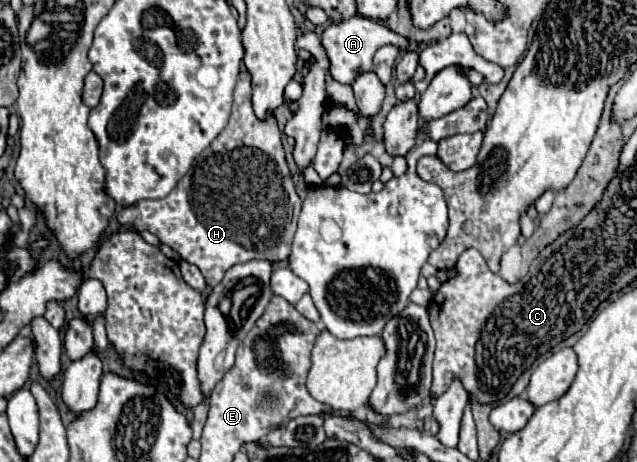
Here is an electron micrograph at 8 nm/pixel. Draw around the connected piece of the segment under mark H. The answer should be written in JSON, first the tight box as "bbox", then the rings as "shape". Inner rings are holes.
{"bbox":[117,71,301,287],"shape":[[[241,71],[235,101],[231,109],[231,119],[227,127],[213,139],[213,143],[193,161],[189,173],[177,183],[177,187],[163,199],[145,199],[133,207],[125,207],[117,213],[121,225],[133,225],[137,231],[151,231],[181,255],[191,265],[197,265],[209,287],[221,283],[227,269],[251,259],[267,259],[271,263],[281,263],[291,253],[293,233],[297,229],[297,215],[301,211],[301,199],[295,193],[295,183],[285,161],[285,151],[281,147],[281,133],[277,119],[273,115],[267,121],[259,121],[251,107],[251,77]]]}

